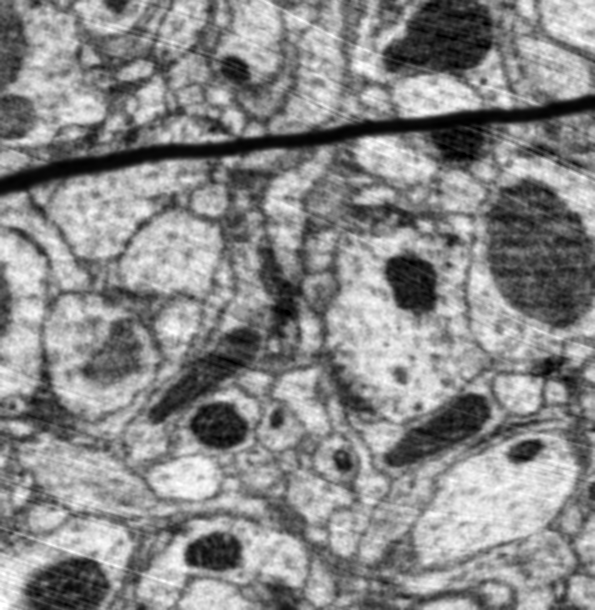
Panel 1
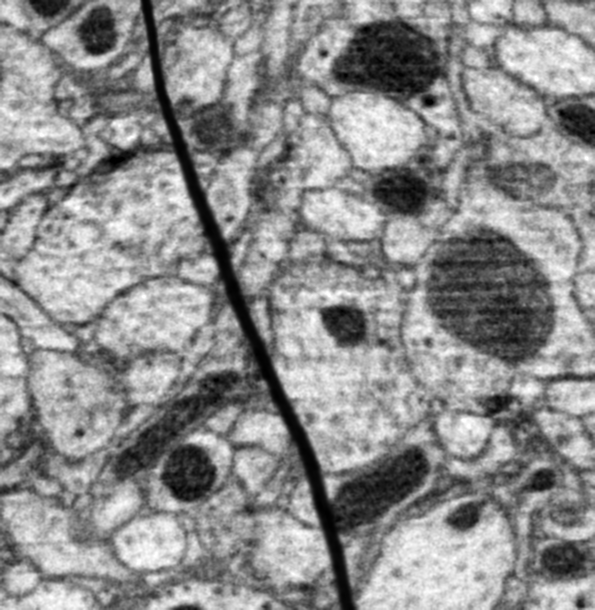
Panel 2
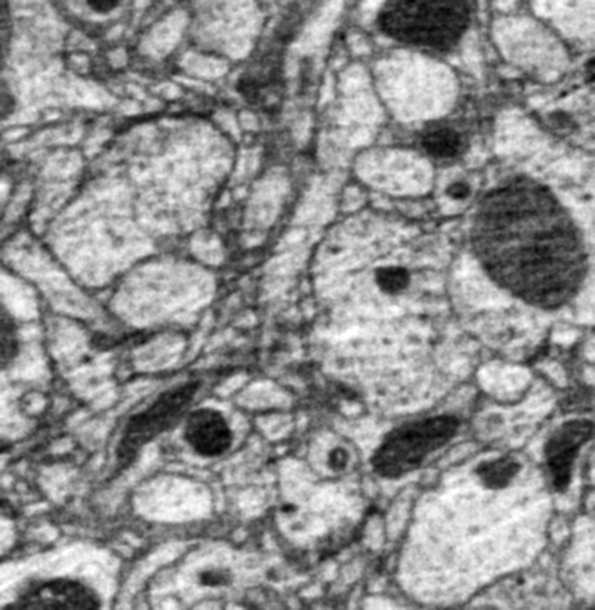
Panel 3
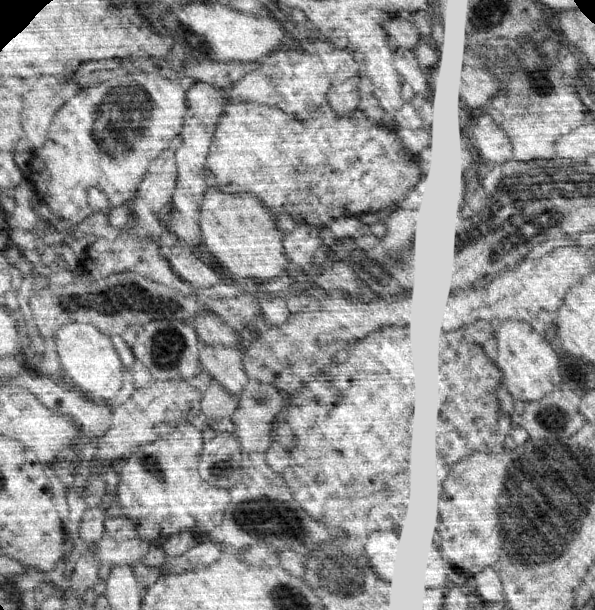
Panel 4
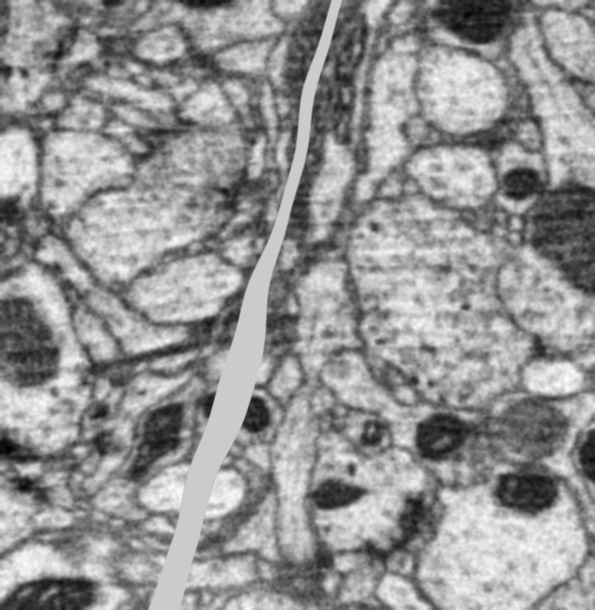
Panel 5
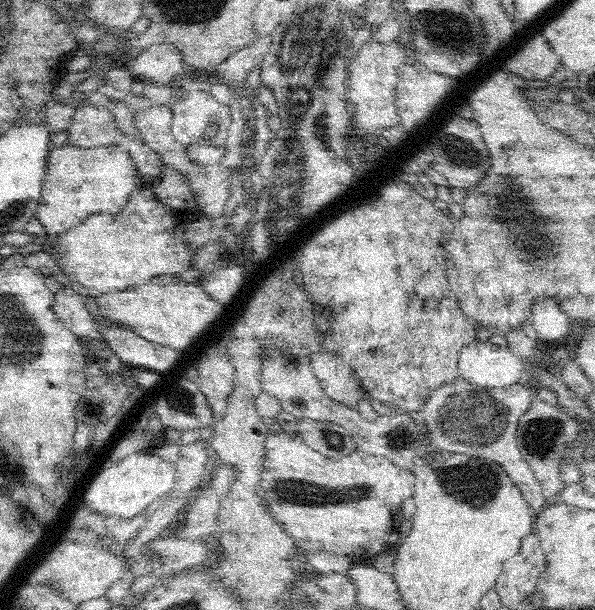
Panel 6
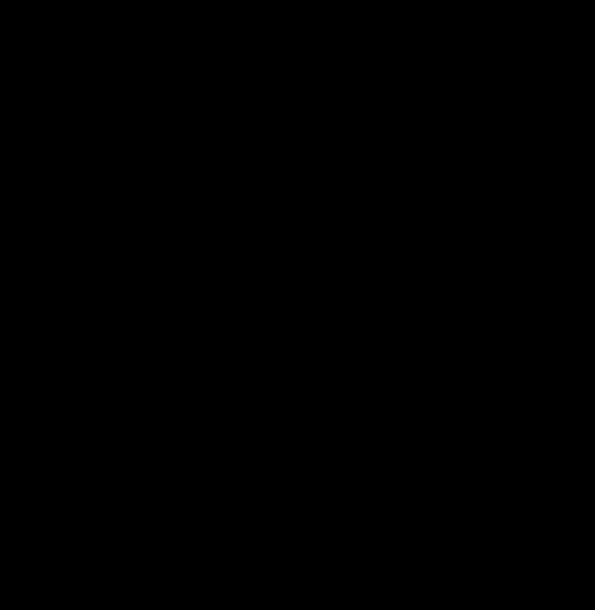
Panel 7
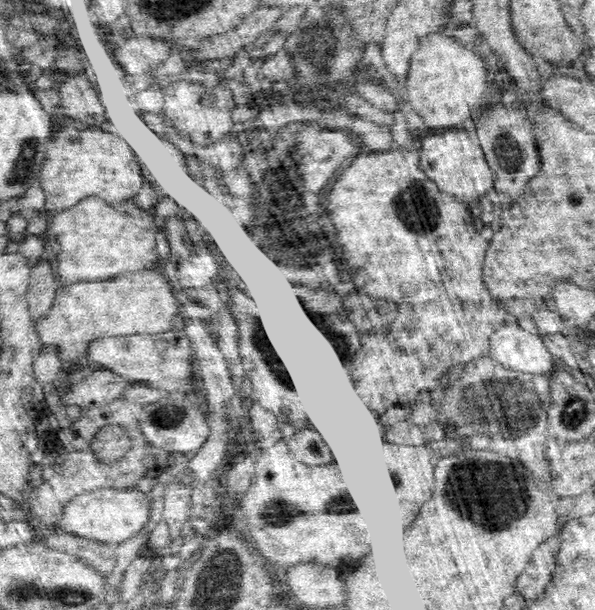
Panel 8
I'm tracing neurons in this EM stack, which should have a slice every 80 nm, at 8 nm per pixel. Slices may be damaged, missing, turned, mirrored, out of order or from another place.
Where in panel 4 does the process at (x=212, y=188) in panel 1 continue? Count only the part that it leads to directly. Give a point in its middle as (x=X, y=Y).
(x=298, y=246)

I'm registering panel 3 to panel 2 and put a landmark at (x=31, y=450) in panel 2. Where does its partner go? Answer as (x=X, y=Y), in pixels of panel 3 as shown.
(x=49, y=411)

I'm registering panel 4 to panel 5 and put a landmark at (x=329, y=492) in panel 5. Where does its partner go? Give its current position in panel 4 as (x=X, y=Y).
(x=152, y=461)

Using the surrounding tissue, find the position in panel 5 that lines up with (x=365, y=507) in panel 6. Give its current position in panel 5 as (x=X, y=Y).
(x=382, y=502)

